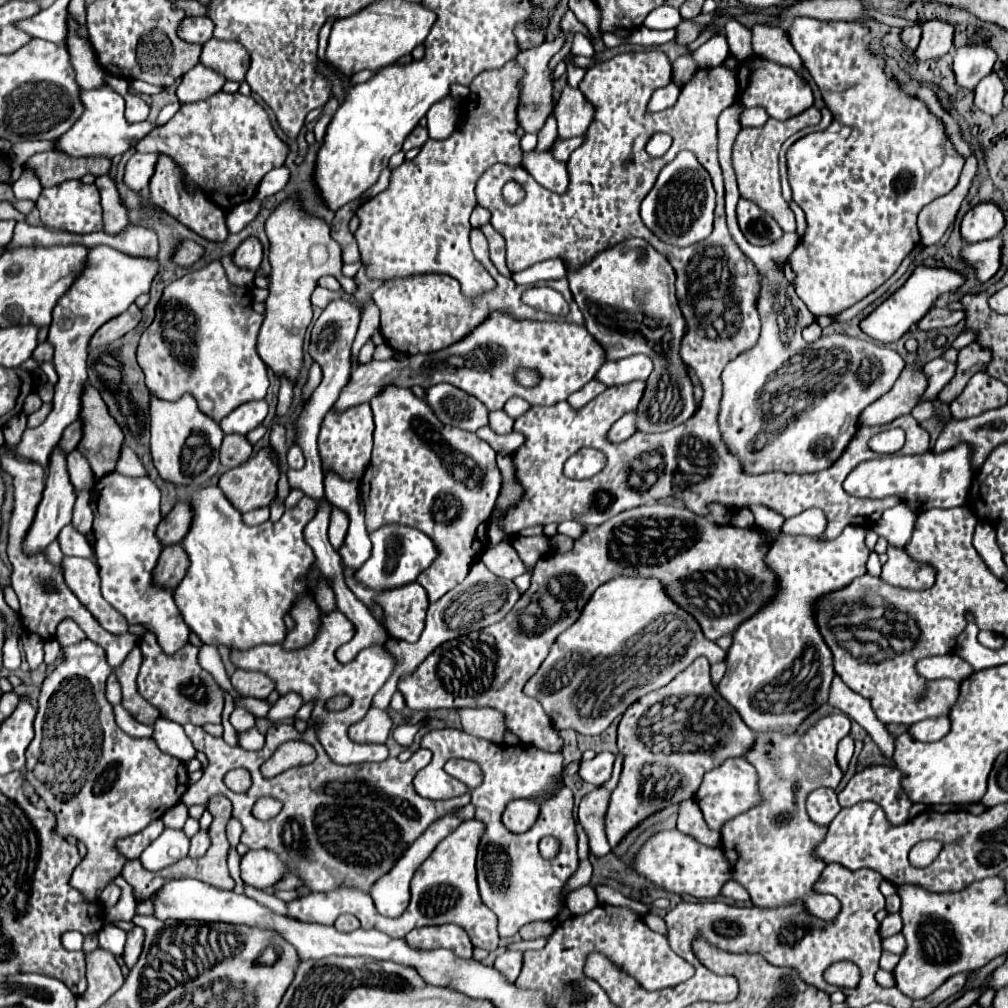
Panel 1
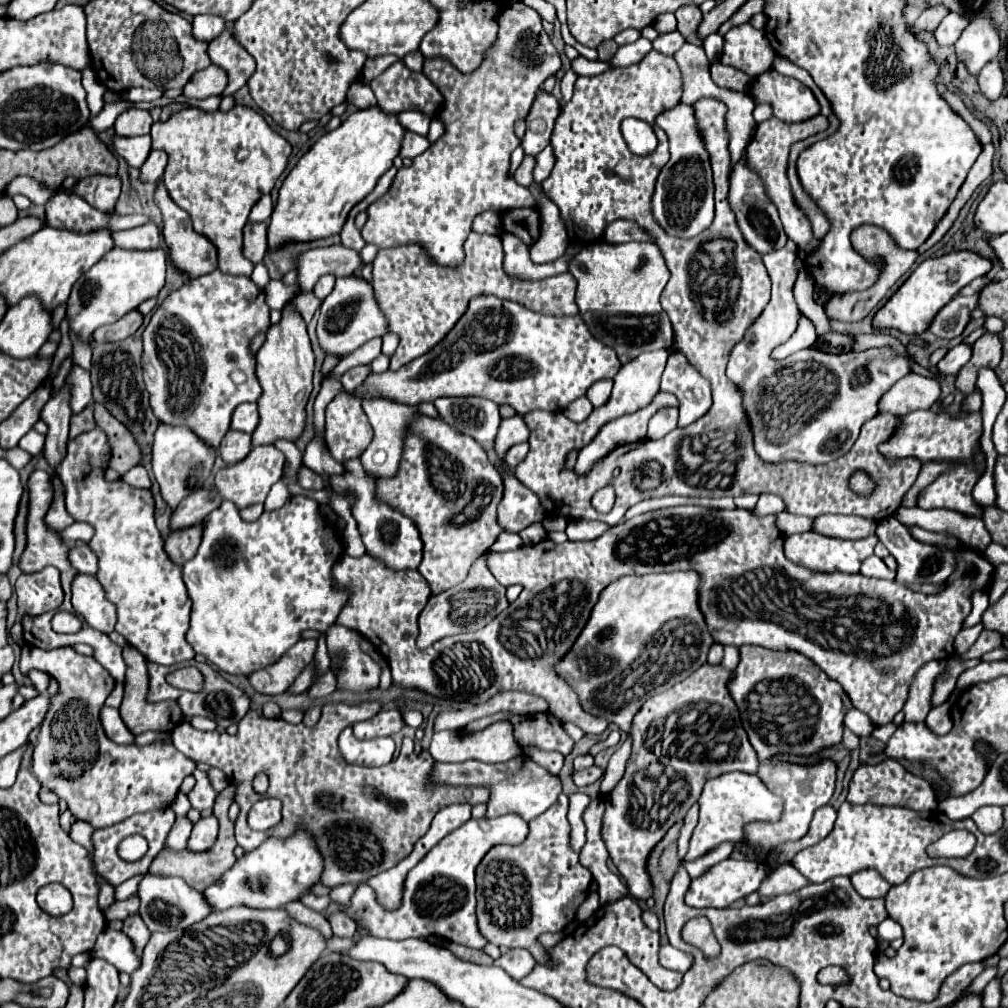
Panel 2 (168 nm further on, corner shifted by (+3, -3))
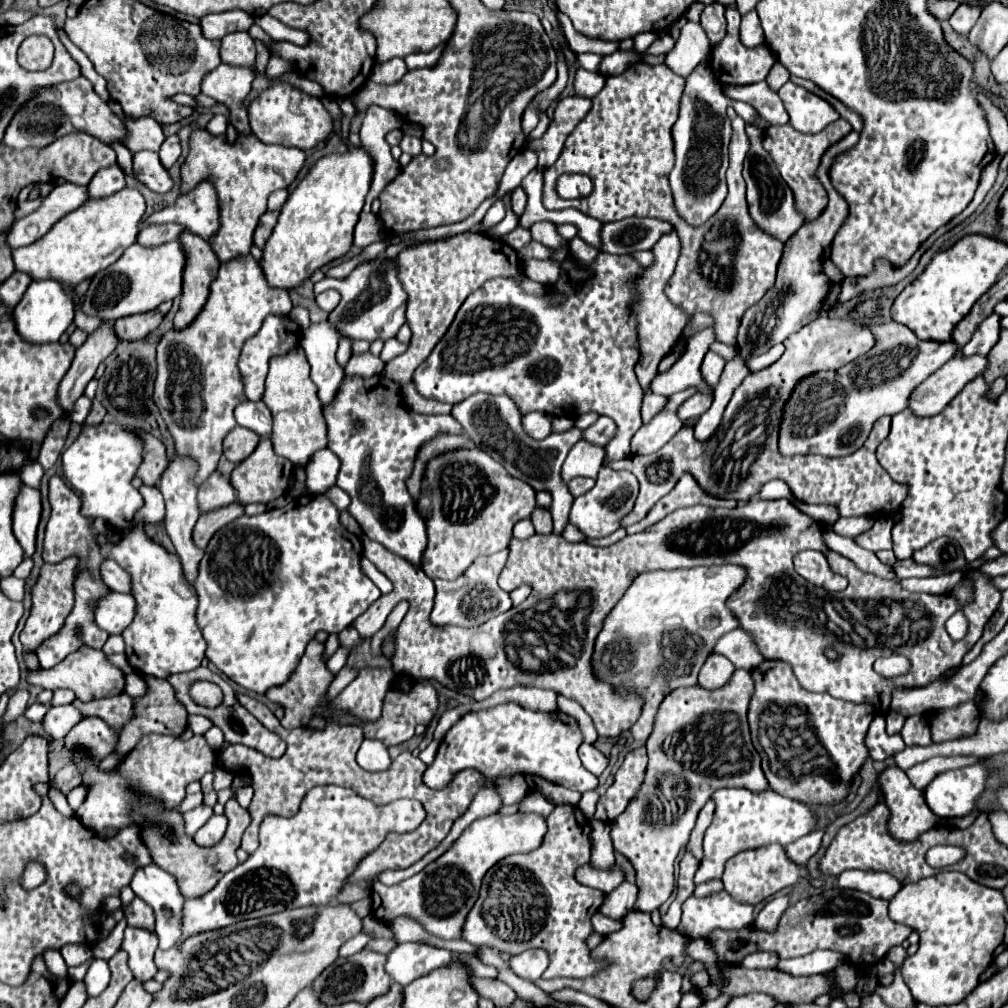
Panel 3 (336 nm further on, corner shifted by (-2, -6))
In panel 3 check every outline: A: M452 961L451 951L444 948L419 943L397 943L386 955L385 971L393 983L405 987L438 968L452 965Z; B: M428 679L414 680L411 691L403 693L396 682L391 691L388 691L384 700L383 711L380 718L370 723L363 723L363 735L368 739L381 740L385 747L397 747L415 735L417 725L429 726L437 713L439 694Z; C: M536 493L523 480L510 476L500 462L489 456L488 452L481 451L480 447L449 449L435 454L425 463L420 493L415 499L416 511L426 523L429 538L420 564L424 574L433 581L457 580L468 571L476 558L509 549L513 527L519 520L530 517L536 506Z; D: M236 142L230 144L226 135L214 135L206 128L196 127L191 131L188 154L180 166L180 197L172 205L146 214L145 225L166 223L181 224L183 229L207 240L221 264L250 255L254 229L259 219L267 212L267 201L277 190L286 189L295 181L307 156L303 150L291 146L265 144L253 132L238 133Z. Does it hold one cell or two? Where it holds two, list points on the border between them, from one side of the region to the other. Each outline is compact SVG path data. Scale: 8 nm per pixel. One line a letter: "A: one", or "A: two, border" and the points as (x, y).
A: one
B: one
C: one
D: two, border (181, 195), (202, 181), (208, 181), (214, 188), (217, 197), (218, 226), (208, 241)

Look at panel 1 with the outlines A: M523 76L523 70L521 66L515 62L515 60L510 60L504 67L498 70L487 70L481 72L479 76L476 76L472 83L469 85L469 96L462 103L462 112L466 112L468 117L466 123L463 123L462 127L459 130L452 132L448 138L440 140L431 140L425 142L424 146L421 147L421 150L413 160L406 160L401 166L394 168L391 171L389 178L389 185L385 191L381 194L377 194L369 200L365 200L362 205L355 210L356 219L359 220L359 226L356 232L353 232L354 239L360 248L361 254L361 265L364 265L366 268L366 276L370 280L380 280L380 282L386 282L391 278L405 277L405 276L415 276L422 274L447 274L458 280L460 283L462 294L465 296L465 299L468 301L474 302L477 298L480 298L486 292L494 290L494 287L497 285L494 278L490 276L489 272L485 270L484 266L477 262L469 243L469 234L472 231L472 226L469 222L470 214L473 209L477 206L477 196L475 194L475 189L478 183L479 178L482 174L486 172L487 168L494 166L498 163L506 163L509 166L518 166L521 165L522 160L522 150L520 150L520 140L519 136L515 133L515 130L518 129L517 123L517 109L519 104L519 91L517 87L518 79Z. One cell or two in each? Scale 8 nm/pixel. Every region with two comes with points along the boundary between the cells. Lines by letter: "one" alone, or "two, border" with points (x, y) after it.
A: one

